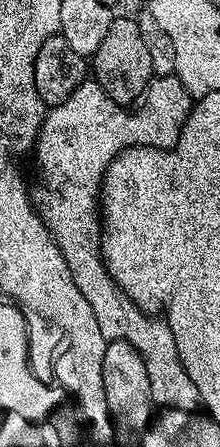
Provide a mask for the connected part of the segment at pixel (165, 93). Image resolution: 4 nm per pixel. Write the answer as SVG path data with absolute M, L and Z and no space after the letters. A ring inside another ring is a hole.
M173 75L151 80L150 86L145 91L144 100L133 110L134 114L116 104L98 86L97 81L87 79L80 87L76 87L76 91L72 91L72 95L68 95L68 99L64 99L64 103L47 108L46 117L42 120L32 150L34 173L38 178L29 186L34 212L40 214L46 229L61 249L80 295L88 299L88 307L92 307L92 315L96 315L100 335L104 335L108 343L112 341L132 343L132 347L140 351L144 367L148 367L148 379L152 383L152 399L155 406L185 413L195 412L201 406L202 400L200 391L196 391L196 383L188 375L188 371L184 371L184 363L180 363L180 351L176 347L176 339L168 323L161 316L145 313L135 301L128 299L128 295L114 282L112 275L108 275L106 265L102 262L100 194L102 180L106 177L112 159L116 159L118 153L123 153L132 145L151 145L157 149L170 149L180 139L180 131L188 119L191 108L192 98L189 91L184 87L184 83L180 83L180 79Z

